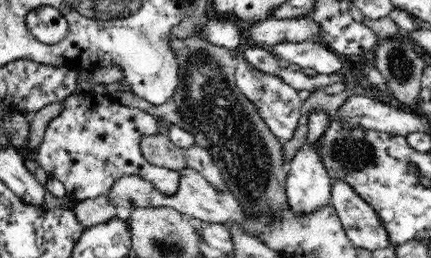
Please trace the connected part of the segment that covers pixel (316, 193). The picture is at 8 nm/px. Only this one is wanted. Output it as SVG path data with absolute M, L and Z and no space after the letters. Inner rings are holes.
M310 112L307 140L304 146L295 154L293 159L286 164L286 194L287 206L294 214L312 214L318 208L331 204L332 182L324 168L320 155L317 153L317 140L323 137L327 126L330 124L332 116L325 112Z

